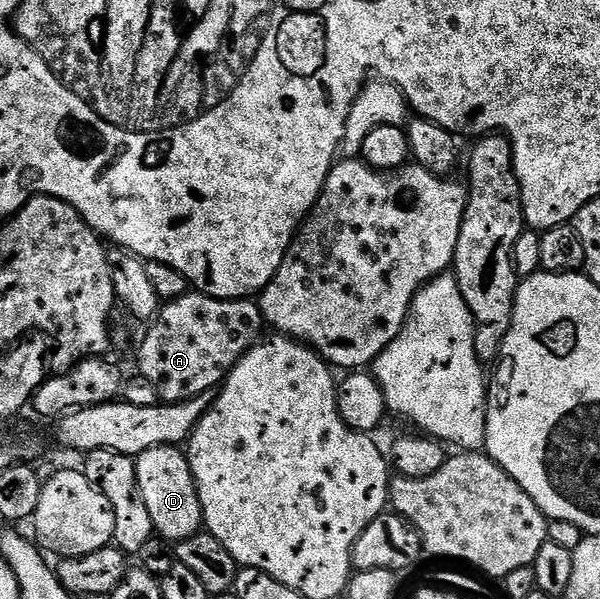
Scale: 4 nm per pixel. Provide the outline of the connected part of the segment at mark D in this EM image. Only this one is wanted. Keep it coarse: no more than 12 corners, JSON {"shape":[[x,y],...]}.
{"shape":[[162,445],[137,458],[156,534],[170,543],[204,528],[186,452]]}

